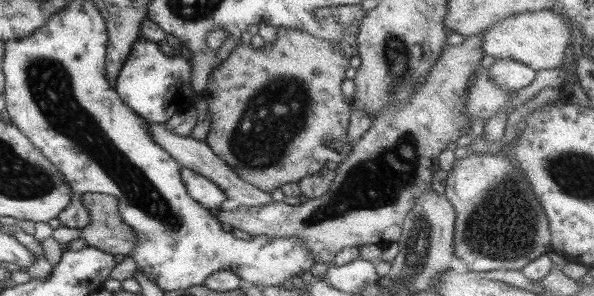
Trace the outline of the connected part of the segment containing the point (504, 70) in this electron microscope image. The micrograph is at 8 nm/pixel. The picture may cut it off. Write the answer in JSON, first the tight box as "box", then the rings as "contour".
{"box":[488,59,535,93],"contour":[[[495,59],[488,68],[489,79],[505,93],[526,87],[533,81],[535,71],[511,59]]]}

